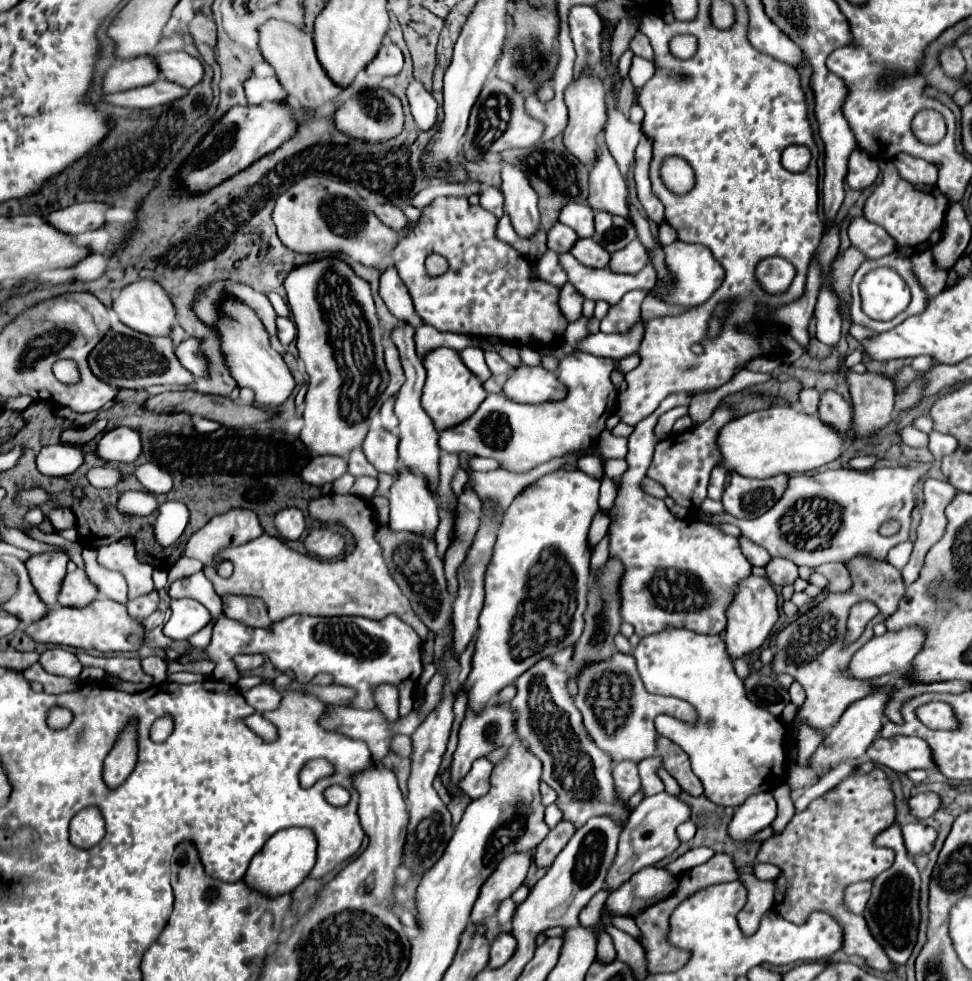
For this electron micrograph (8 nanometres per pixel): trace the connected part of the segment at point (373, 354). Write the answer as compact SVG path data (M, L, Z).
M326 256L294 268L294 272L284 278L284 290L298 328L296 348L310 376L300 440L312 454L336 454L348 458L348 454L364 442L370 422L384 402L384 390L388 386L388 370L384 366L384 352L380 342L380 322L370 286L366 280L356 276L346 262L336 256Z

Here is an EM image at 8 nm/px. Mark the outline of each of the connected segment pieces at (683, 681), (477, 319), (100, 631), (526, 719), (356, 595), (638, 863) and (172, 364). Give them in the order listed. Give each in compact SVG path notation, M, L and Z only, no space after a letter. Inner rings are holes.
M668 628L668 632L644 636L634 648L634 658L648 692L674 696L694 706L698 714L694 724L660 714L656 718L656 730L690 756L692 770L700 778L708 800L716 806L736 808L748 796L772 792L772 788L786 782L786 726L778 716L748 700L744 682L736 676L720 636Z
M442 196L432 200L420 210L416 224L410 224L408 232L400 236L400 244L394 248L392 258L398 270L398 276L406 284L416 314L424 324L434 326L440 332L456 332L480 338L496 338L504 344L528 346L542 356L556 354L552 340L564 338L568 320L558 306L560 288L536 278L536 262L524 258L516 248L496 238L498 218L484 210L480 204L470 206L464 196ZM430 254L440 254L450 262L450 272L444 278L428 278L424 272L424 260Z
M96 598L88 608L58 608L50 610L44 618L32 622L24 630L34 642L44 642L44 644L58 644L58 640L66 640L68 644L62 646L72 646L72 648L82 648L82 650L98 650L98 652L136 652L142 642L144 642L144 626L128 616L126 606L120 602L112 602L108 598Z
M550 658L540 660L518 680L518 694L510 702L516 710L516 734L528 748L540 758L544 766L542 780L558 792L558 808L566 820L572 820L576 828L584 826L592 816L616 816L624 820L628 810L626 802L616 800L612 784L612 760L602 752L588 736L582 716L574 706L568 692L568 672L552 664Z
M326 494L310 500L308 512L312 518L320 518L324 522L342 522L356 538L356 548L352 550L352 554L346 554L338 560L320 560L292 550L280 538L262 534L248 544L222 550L222 558L234 564L234 574L230 578L220 578L210 566L204 568L218 596L236 594L260 598L268 608L268 616L272 622L280 622L282 618L288 618L292 614L364 616L372 620L382 620L388 614L396 614L400 620L410 624L422 640L426 640L428 628L414 612L410 612L410 604L392 580L382 558L382 548L374 540L378 524L374 520L370 502L352 494Z
M666 792L644 798L636 806L636 810L630 814L628 824L626 824L624 832L620 834L616 860L614 860L612 868L608 870L604 888L614 892L624 882L628 882L638 870L648 868L648 866L656 866L660 860L670 856L680 846L680 840L676 836L676 828L678 828L678 824L682 824L686 820L690 820L690 808L680 798L674 798Z
M114 324L88 356L88 366L114 388L148 388L152 384L190 384L194 376L176 360L174 344L168 336L144 336L124 324Z

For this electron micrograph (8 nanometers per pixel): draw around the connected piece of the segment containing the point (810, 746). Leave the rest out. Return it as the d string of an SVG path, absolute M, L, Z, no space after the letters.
M806 724L800 726L800 732L798 732L798 762L800 764L806 764L808 758L812 756L812 752L820 746L824 734L808 728Z

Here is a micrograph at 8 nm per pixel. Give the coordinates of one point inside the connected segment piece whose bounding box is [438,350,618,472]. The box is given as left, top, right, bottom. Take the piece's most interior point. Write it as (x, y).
(520, 436)

